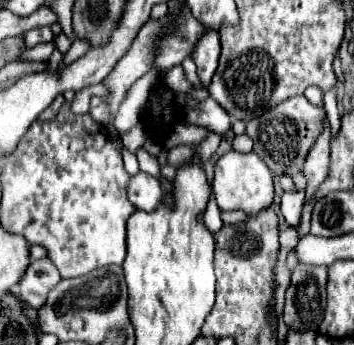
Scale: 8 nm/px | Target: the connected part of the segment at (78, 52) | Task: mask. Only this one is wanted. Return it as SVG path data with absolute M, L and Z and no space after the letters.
M75 38L69 51L63 55L63 63L65 65L71 64L82 57L90 47L91 44L87 38Z

